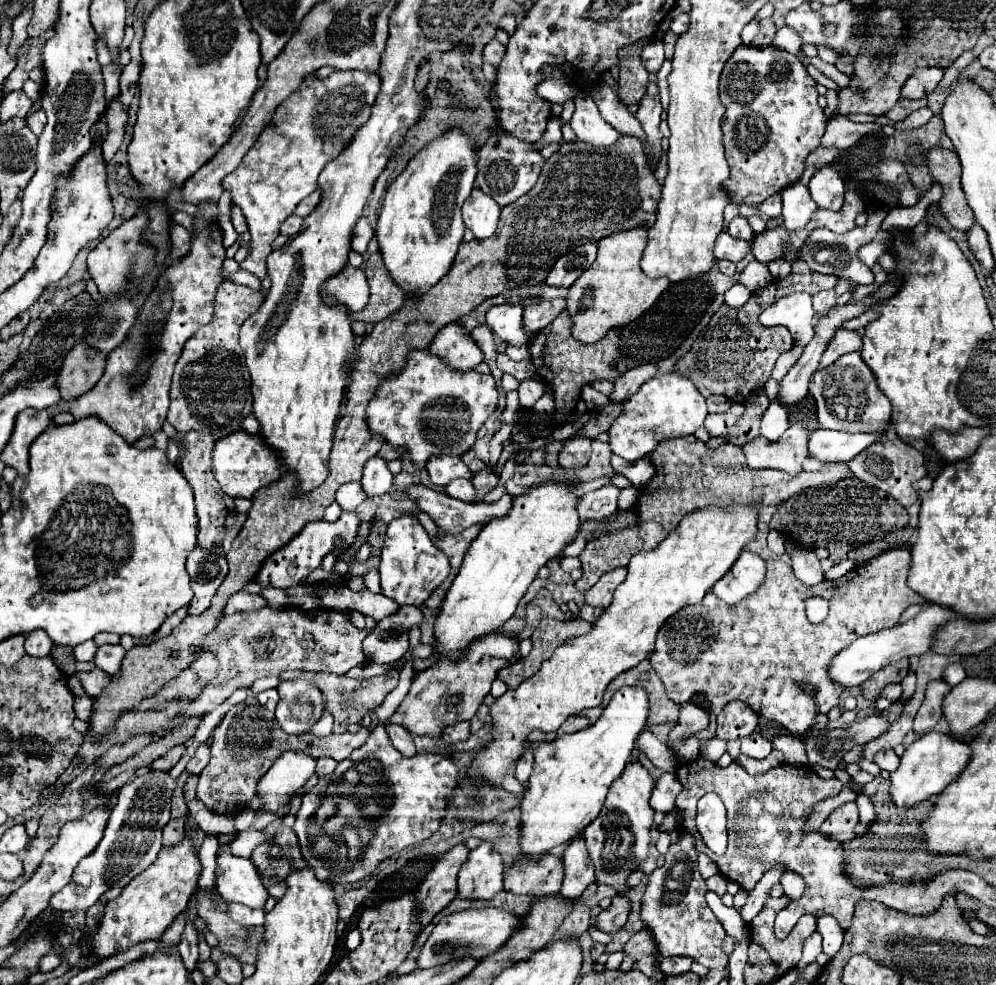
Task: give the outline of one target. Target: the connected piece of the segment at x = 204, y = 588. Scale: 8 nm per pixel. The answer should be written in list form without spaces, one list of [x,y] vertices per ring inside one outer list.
[[[196,545],[188,553],[188,575],[190,575],[190,587],[194,591],[190,613],[200,615],[210,607],[210,601],[228,575],[228,563],[226,557],[220,551],[206,551],[200,545]]]

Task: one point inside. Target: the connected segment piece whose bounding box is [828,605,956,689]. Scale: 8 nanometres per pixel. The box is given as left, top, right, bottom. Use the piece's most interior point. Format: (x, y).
(859, 661)

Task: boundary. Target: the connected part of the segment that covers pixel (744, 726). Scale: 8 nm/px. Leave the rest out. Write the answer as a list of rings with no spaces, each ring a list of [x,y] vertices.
[[[732,701],[732,705],[726,705],[718,715],[716,737],[724,741],[744,739],[750,733],[754,733],[756,727],[758,727],[758,715],[752,709],[748,709],[748,705],[744,705],[742,701]]]

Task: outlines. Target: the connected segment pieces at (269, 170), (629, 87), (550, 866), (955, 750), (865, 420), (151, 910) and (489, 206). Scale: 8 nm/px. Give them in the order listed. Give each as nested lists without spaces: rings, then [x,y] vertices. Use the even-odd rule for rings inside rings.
[[[334,71],[334,75],[326,79],[318,79],[316,75],[304,77],[300,89],[292,93],[286,101],[276,107],[272,121],[264,127],[254,147],[244,155],[238,169],[224,177],[222,187],[230,191],[232,203],[238,205],[246,217],[250,231],[250,247],[246,259],[240,263],[242,269],[254,273],[258,279],[266,277],[266,257],[272,253],[272,241],[280,235],[280,225],[286,217],[290,217],[296,205],[318,189],[318,175],[326,163],[336,159],[346,145],[354,139],[356,131],[368,121],[370,109],[380,93],[380,77],[370,71]]]
[[[648,41],[636,43],[620,53],[620,81],[618,81],[618,99],[624,105],[638,103],[646,93],[646,85],[650,81],[648,71],[640,61],[640,51]]]
[[[548,855],[544,861],[536,861],[536,865],[520,867],[520,857],[516,857],[510,873],[504,875],[504,889],[514,895],[532,895],[546,897],[556,895],[562,887],[564,879],[564,863],[560,857]]]
[[[936,731],[926,733],[922,739],[906,747],[904,755],[900,757],[898,769],[890,773],[890,787],[888,787],[890,801],[896,807],[914,807],[924,799],[936,797],[960,775],[960,771],[968,763],[968,757],[970,757],[970,747],[966,743],[960,743]]]
[[[858,351],[842,355],[830,367],[820,369],[812,377],[810,395],[816,401],[816,417],[822,429],[848,433],[886,433],[890,423],[890,401],[880,393],[872,371],[862,363]]]
[[[184,837],[176,847],[164,847],[148,871],[136,875],[114,901],[106,903],[100,927],[92,937],[92,955],[102,961],[128,951],[142,941],[160,939],[172,921],[188,907],[188,901],[198,887],[200,871],[202,865],[190,837]]]
[[[474,187],[470,197],[462,205],[462,217],[464,217],[466,227],[478,239],[486,239],[486,237],[492,237],[496,231],[500,205],[486,193],[482,193],[478,187]]]

